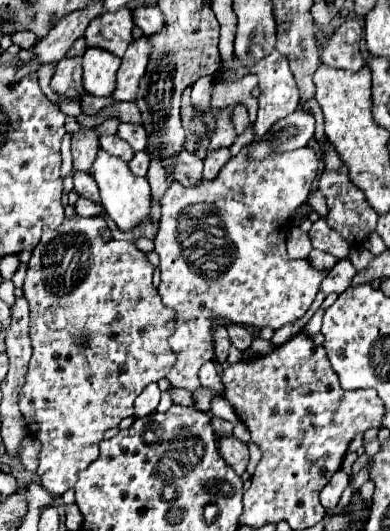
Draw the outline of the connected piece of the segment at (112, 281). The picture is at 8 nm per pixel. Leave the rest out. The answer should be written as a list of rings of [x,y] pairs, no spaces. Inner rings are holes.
[[[73,216],[73,218],[65,218],[63,224],[55,230],[43,230],[41,242],[37,244],[37,248],[31,252],[31,260],[27,264],[27,276],[23,282],[23,296],[29,302],[31,308],[31,344],[33,344],[33,356],[29,362],[29,370],[25,376],[25,384],[19,392],[19,408],[25,416],[25,420],[29,422],[29,432],[41,440],[43,448],[41,448],[41,456],[39,456],[39,478],[41,478],[41,486],[57,496],[61,496],[63,492],[71,490],[77,482],[77,474],[81,470],[85,470],[97,456],[99,456],[99,442],[103,440],[103,434],[109,428],[119,426],[119,422],[123,418],[133,416],[133,402],[135,398],[143,392],[143,388],[151,382],[159,382],[167,370],[171,370],[175,354],[169,348],[169,336],[175,332],[175,312],[167,306],[163,306],[157,288],[151,284],[153,280],[153,264],[147,260],[147,254],[141,252],[133,242],[119,242],[113,238],[105,218],[101,216],[93,216],[93,218],[83,218],[83,216]]]

